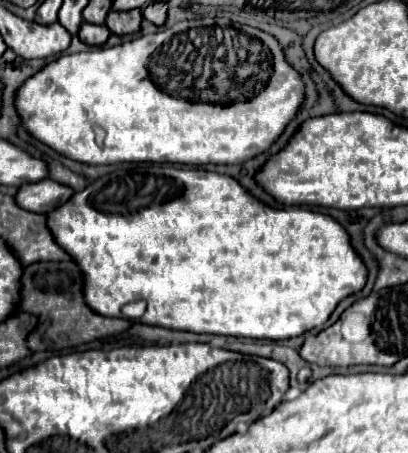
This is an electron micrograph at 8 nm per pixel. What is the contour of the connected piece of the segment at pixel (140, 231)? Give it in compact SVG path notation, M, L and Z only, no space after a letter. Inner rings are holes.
M126 164L116 168L114 172L94 180L90 186L86 186L82 192L76 192L64 206L58 206L52 210L52 214L46 214L48 226L52 226L52 234L56 242L68 254L78 262L78 266L84 272L84 294L86 304L100 312L102 316L116 316L120 318L122 306L134 300L146 300L148 310L142 316L144 324L172 328L172 330L188 330L198 334L224 334L224 336L246 336L246 338L268 338L268 340L286 340L294 336L302 336L318 326L322 326L330 314L334 312L336 304L356 292L360 292L366 286L368 280L368 268L358 256L358 252L350 244L348 230L334 220L328 214L312 212L308 208L272 208L264 204L262 200L254 198L236 178L218 174L218 172L206 172L206 170L190 170L190 168L174 168L174 166L158 166L158 164ZM338 246L338 256L332 256L332 248Z

